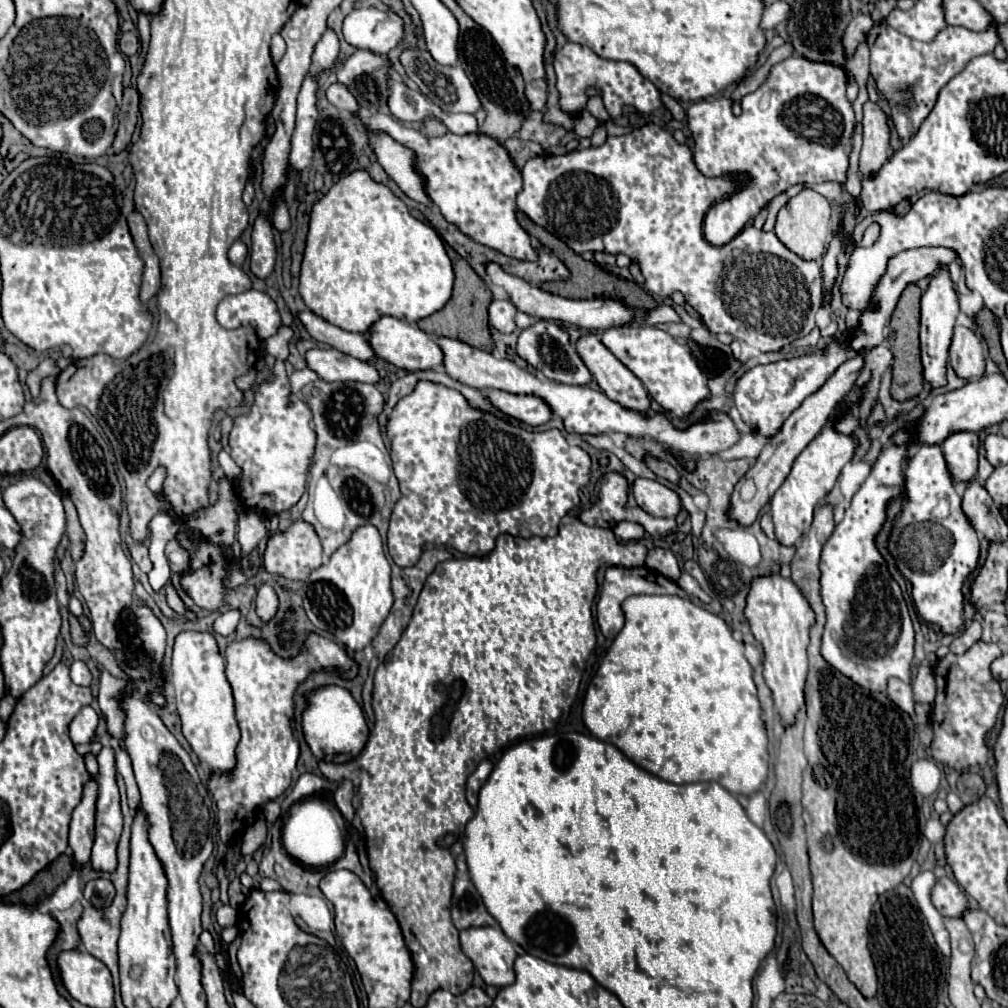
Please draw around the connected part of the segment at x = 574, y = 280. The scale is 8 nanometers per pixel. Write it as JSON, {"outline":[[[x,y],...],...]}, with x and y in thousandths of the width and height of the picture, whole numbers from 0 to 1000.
{"outline":[[[515,210],[513,216],[515,216],[515,222],[519,224],[519,228],[523,228],[527,234],[531,234],[541,246],[547,246],[547,250],[553,252],[553,256],[555,256],[555,258],[564,266],[564,270],[566,270],[564,278],[559,278],[559,280],[539,280],[539,282],[537,282],[539,288],[543,288],[543,290],[547,290],[547,292],[553,292],[553,294],[561,294],[561,296],[598,296],[598,294],[600,294],[600,296],[616,296],[616,298],[620,298],[624,304],[634,304],[634,306],[640,306],[640,308],[644,308],[644,306],[650,304],[648,296],[646,296],[636,284],[632,284],[630,280],[620,278],[620,276],[614,276],[614,274],[602,270],[602,268],[598,268],[598,266],[596,266],[594,262],[590,262],[590,260],[578,258],[578,256],[576,256],[574,252],[570,252],[559,238],[555,238],[553,234],[545,232],[541,226],[537,226],[537,224],[531,222],[529,218],[525,218],[525,214],[521,214],[519,210]]]}

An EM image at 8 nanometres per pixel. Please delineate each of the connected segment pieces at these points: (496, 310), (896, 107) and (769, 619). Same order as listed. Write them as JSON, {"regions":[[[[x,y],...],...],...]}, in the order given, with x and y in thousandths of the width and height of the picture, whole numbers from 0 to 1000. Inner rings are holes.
{"regions":[[[[489,298],[485,304],[485,321],[491,323],[495,329],[507,331],[511,329],[511,310],[513,306],[507,302],[507,298]]],[[[872,22],[860,34],[860,42],[864,48],[864,75],[884,107],[884,119],[890,135],[894,139],[902,139],[910,133],[910,127],[926,109],[932,89],[949,75],[963,58],[985,52],[991,44],[991,36],[985,28],[977,32],[963,32],[953,26],[939,26],[924,44],[920,44],[904,40],[878,22]]],[[[773,567],[763,571],[749,571],[745,575],[737,609],[749,635],[757,641],[757,671],[767,687],[767,696],[777,720],[783,720],[789,716],[789,708],[797,700],[797,681],[803,665],[803,623],[809,619],[809,609],[789,577],[785,573],[777,573]]]]}

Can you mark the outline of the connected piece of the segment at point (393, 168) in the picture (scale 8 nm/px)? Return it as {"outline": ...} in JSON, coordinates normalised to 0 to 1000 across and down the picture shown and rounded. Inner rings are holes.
{"outline":[[[366,133],[368,147],[374,153],[376,163],[382,167],[382,171],[396,183],[396,187],[410,198],[426,202],[426,196],[422,192],[422,183],[418,173],[410,165],[410,151],[392,139],[388,139],[384,133]]]}

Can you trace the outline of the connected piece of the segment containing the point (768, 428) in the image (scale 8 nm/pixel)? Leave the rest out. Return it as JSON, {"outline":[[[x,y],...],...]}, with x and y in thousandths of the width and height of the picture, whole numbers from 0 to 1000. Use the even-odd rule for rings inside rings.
{"outline":[[[826,337],[818,347],[809,347],[803,353],[775,357],[741,367],[729,379],[729,387],[727,387],[727,397],[737,419],[743,425],[751,425],[755,433],[771,431],[775,421],[781,417],[781,413],[787,407],[791,407],[801,393],[811,389],[818,381],[818,377],[844,353],[848,353],[848,349],[842,343],[834,343],[832,337]]]}

